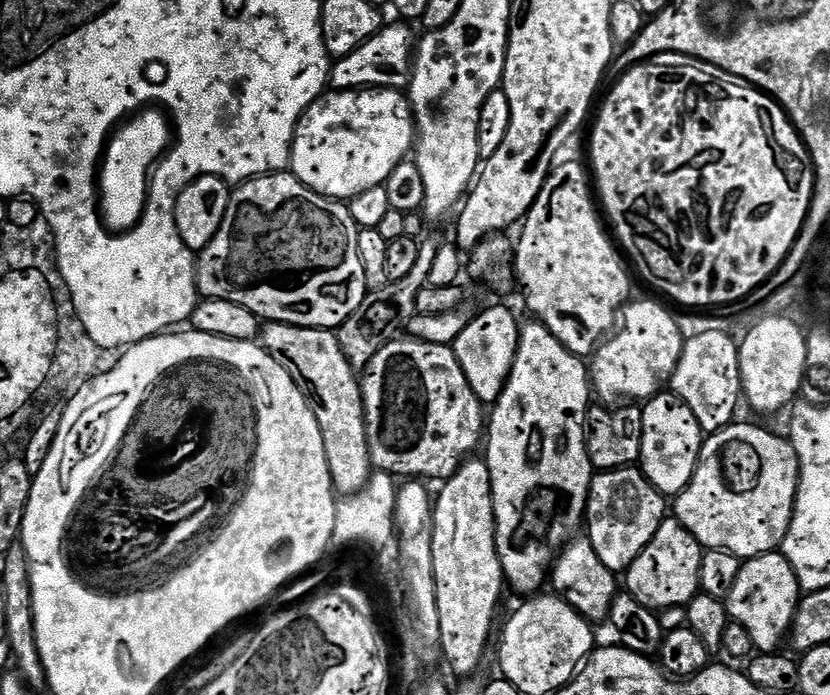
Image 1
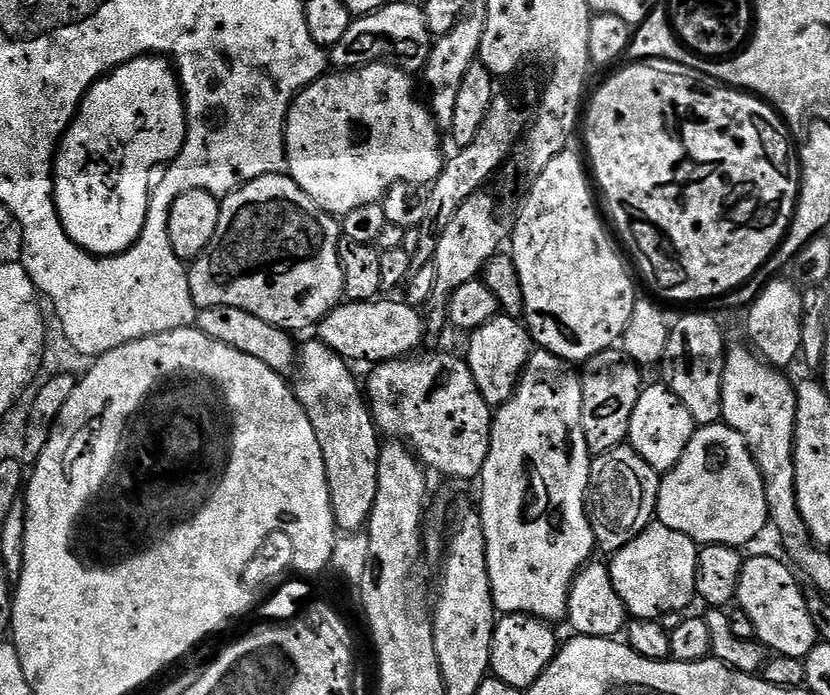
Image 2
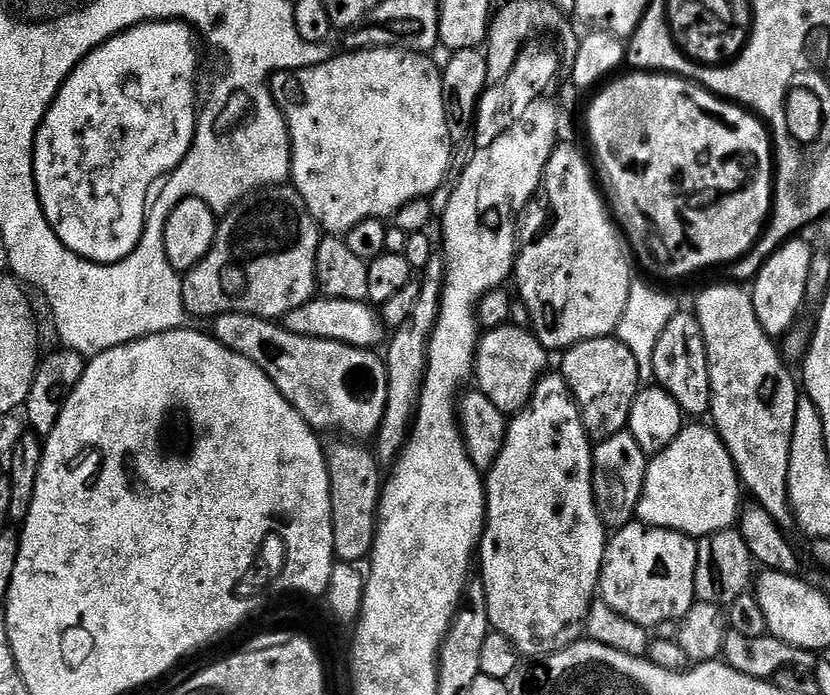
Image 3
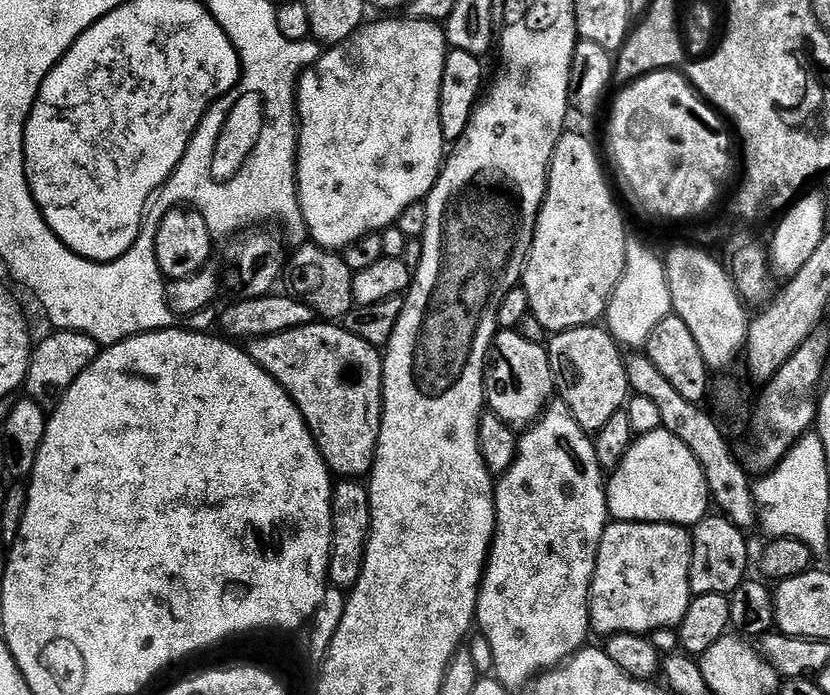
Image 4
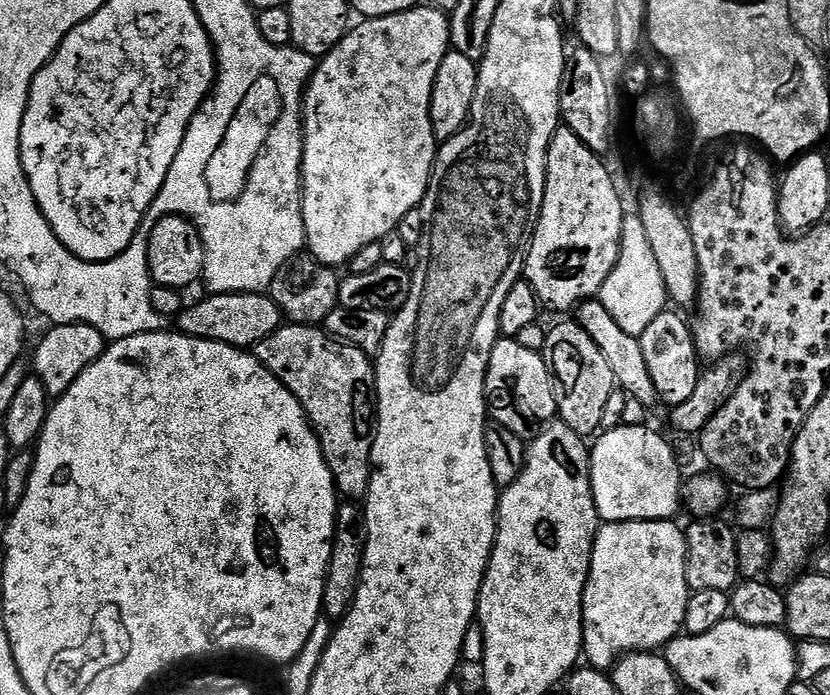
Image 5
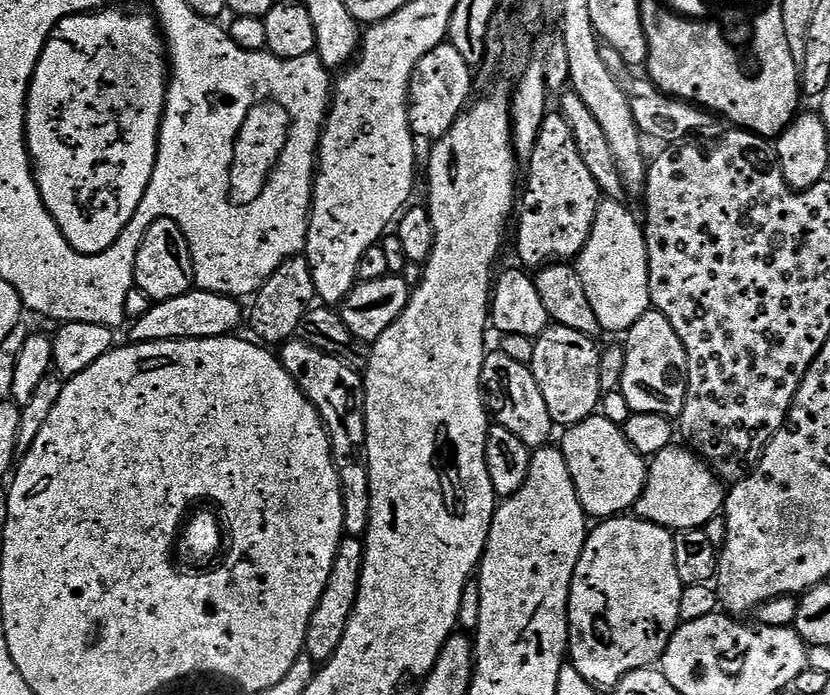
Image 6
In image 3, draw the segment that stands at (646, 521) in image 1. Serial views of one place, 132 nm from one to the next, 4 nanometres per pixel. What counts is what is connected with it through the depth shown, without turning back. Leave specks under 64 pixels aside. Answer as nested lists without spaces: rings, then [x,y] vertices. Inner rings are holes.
[[[627,431],[599,441],[592,450],[592,493],[605,529],[619,530],[637,519],[649,457]]]

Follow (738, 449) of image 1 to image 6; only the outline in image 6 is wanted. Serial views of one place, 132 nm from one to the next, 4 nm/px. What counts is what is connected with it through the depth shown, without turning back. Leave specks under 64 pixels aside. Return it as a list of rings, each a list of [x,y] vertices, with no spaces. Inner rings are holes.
[[[597,414],[571,425],[565,432],[568,433],[558,447],[564,453],[566,466],[570,466],[570,478],[585,513],[592,518],[615,518],[627,513],[643,494],[650,468],[624,436],[623,427]]]

